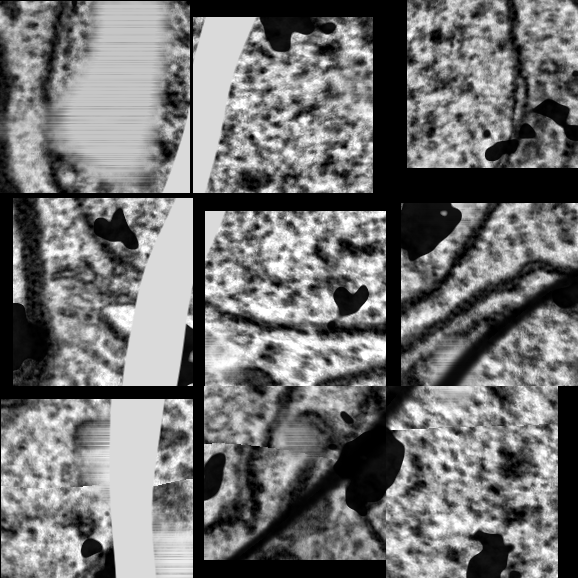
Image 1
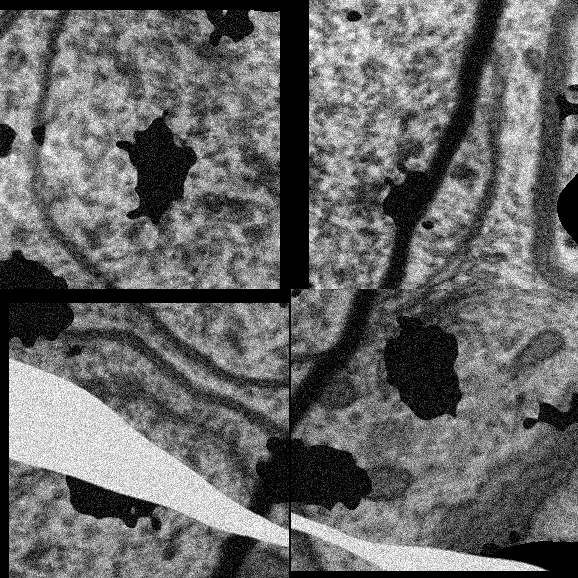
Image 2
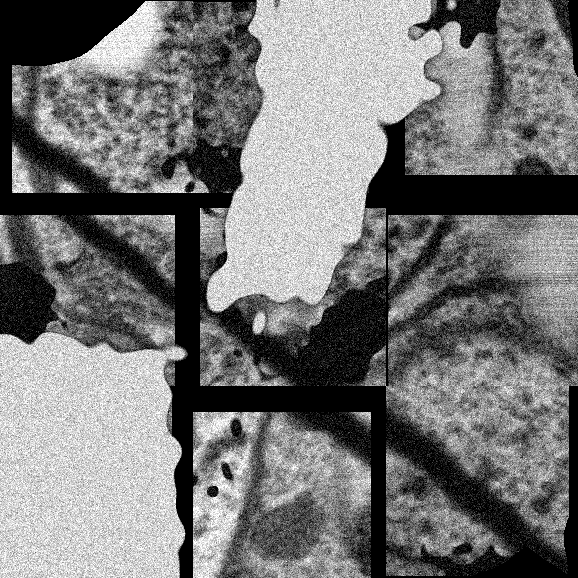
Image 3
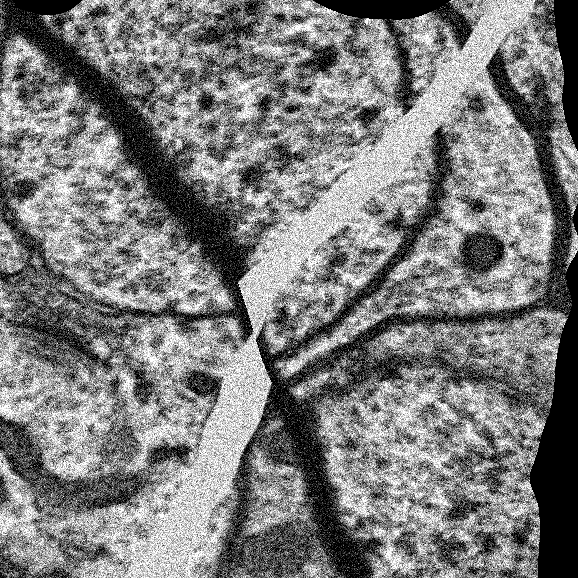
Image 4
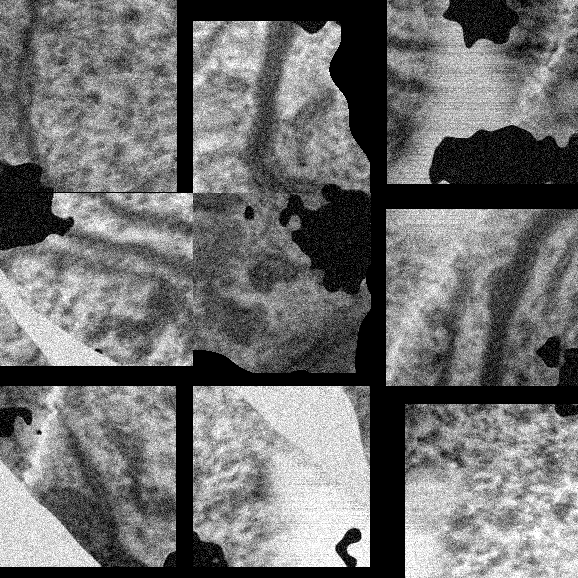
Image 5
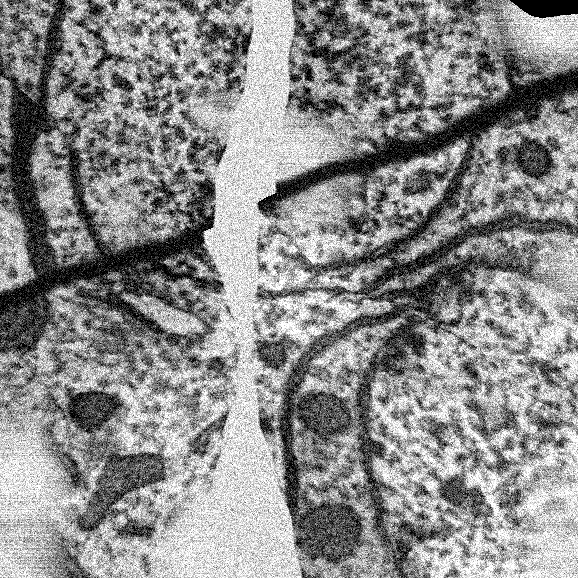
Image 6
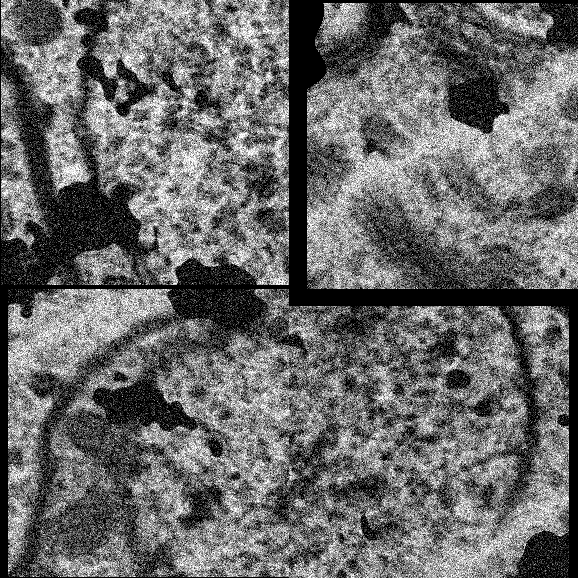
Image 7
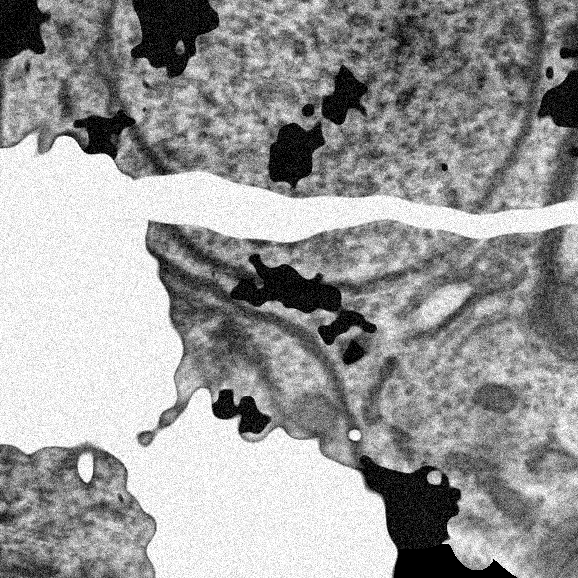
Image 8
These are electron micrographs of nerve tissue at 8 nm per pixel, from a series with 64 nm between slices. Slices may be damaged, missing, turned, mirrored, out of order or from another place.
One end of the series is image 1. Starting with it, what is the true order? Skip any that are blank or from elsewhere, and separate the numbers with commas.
1, 5, 8, 6, 3, 4, 7, 2

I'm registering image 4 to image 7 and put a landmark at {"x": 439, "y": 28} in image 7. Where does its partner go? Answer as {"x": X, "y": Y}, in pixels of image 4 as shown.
{"x": 26, "y": 302}

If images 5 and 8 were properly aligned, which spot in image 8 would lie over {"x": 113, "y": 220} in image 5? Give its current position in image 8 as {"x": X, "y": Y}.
{"x": 188, "y": 253}

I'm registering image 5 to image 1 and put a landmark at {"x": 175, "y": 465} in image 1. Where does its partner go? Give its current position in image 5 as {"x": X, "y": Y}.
{"x": 152, "y": 424}

